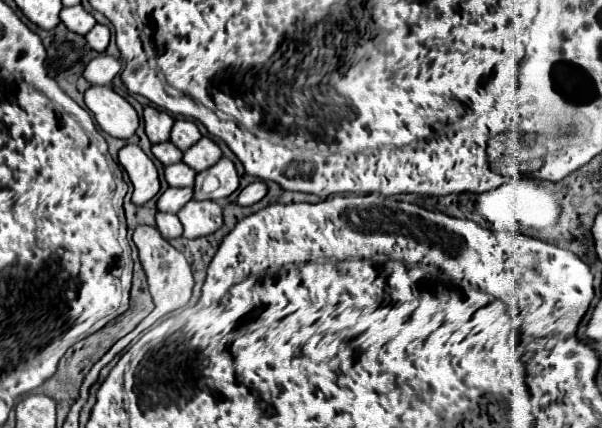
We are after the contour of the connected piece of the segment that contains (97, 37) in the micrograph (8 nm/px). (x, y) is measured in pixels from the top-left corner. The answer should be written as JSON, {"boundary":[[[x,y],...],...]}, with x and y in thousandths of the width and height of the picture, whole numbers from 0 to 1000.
{"boundary":[[[158,58],[158,63],[141,82],[145,105],[148,105],[151,114],[158,114],[161,124],[171,124],[171,119],[178,114],[181,86],[184,86],[184,72],[181,72],[181,63],[174,63],[174,58]]]}

